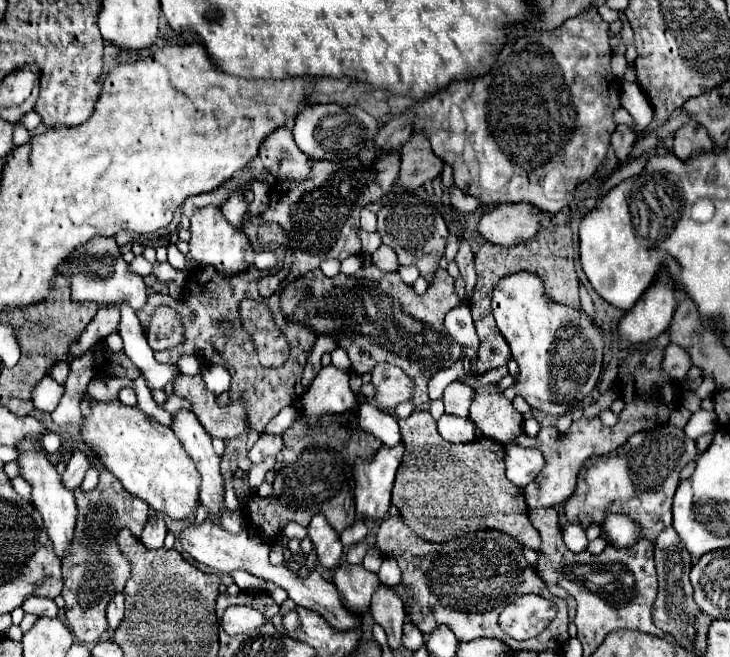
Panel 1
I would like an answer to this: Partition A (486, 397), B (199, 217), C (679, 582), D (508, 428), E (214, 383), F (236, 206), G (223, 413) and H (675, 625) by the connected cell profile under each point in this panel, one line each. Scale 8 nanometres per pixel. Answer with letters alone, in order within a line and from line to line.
A D
B
C H
E
F
G

